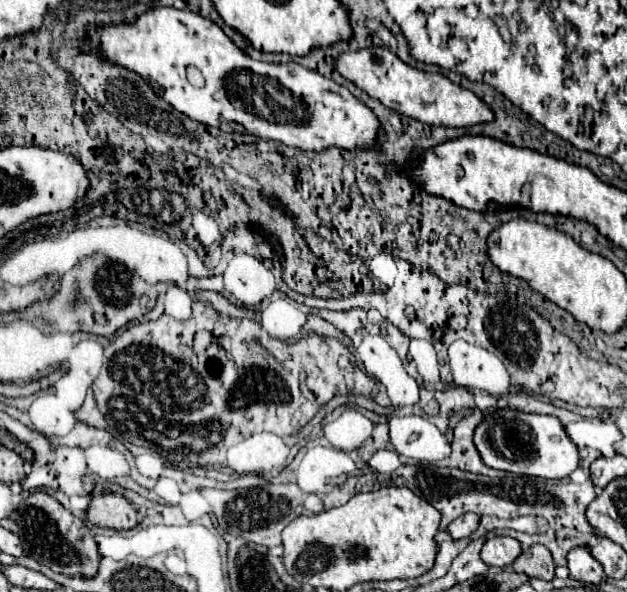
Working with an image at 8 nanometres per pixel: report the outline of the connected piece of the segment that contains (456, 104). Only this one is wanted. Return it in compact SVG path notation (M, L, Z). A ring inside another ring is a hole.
M383 46L363 48L357 52L343 52L335 58L335 70L343 78L351 80L357 88L367 92L371 98L383 102L387 108L397 110L399 114L415 118L423 124L459 128L493 120L493 112L489 110L489 106L481 98L477 98L471 90L461 88L443 74L429 74L413 66L407 66L391 50Z

